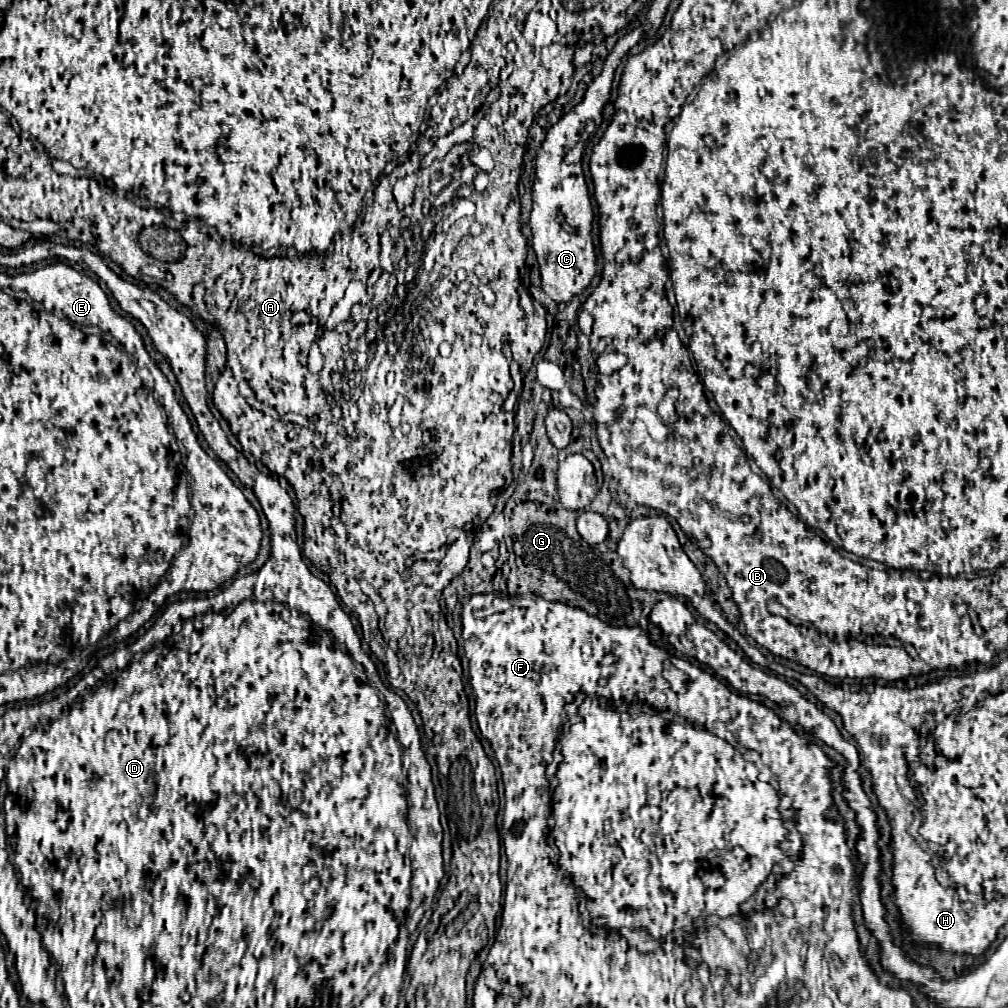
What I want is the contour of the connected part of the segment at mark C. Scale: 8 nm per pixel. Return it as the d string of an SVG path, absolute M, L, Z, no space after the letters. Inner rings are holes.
M605 60L603 72L589 84L581 104L573 108L573 116L563 116L555 126L549 128L541 152L535 160L529 226L533 232L533 250L541 272L541 290L557 304L569 302L573 296L581 294L591 284L597 272L597 264L595 264L597 258L591 240L593 208L585 186L585 176L581 170L581 163L565 164L565 156L577 144L577 138L585 122L601 120L601 112L609 100L611 82L617 66L619 66L617 60Z

